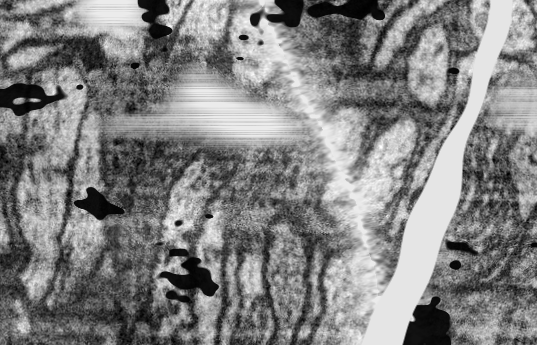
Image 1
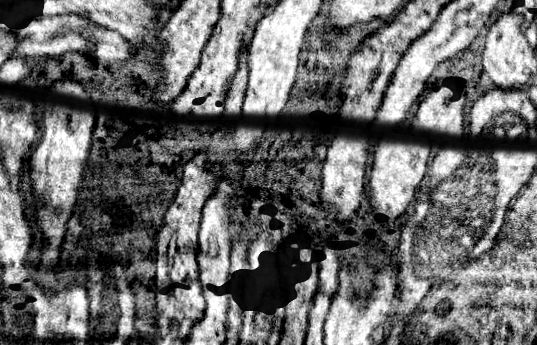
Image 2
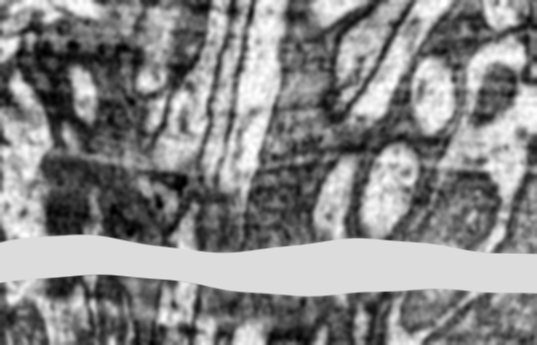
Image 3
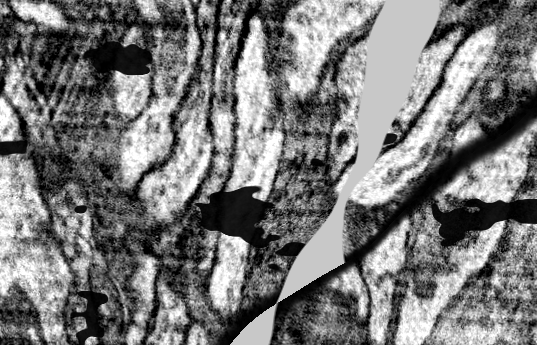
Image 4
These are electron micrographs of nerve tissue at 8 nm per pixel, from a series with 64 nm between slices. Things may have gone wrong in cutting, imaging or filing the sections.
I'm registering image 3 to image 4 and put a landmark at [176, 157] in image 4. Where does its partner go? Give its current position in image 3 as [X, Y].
[175, 143]

